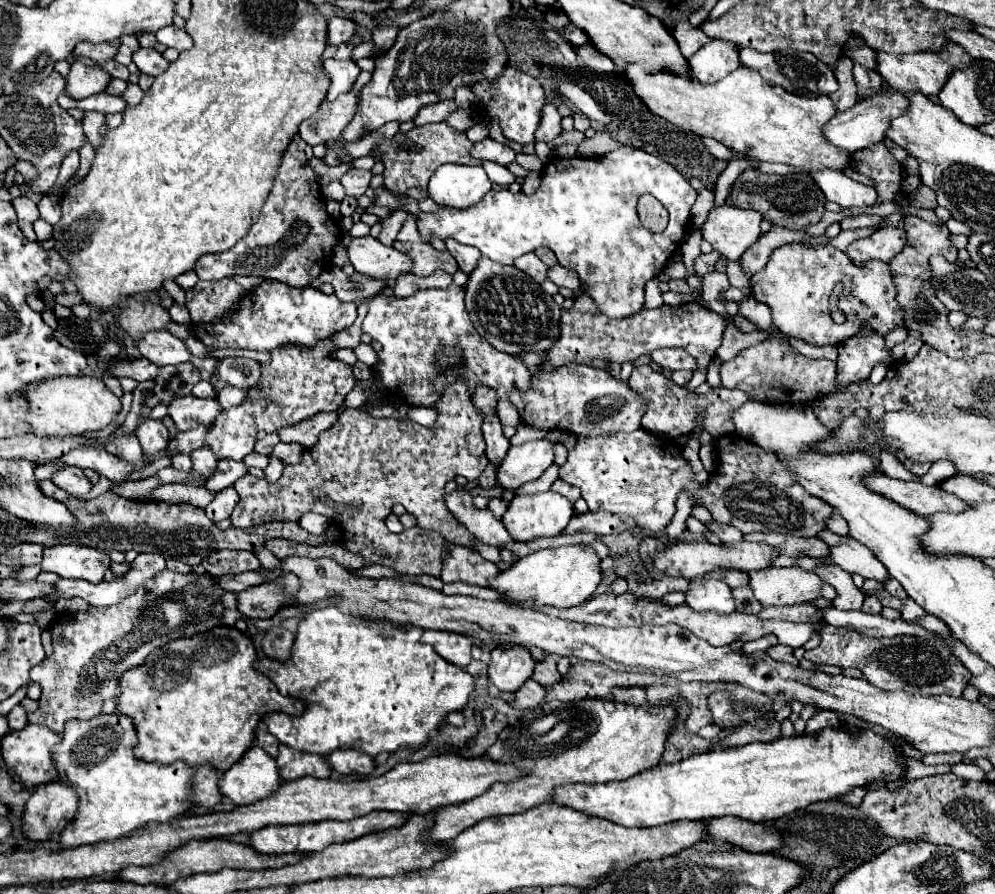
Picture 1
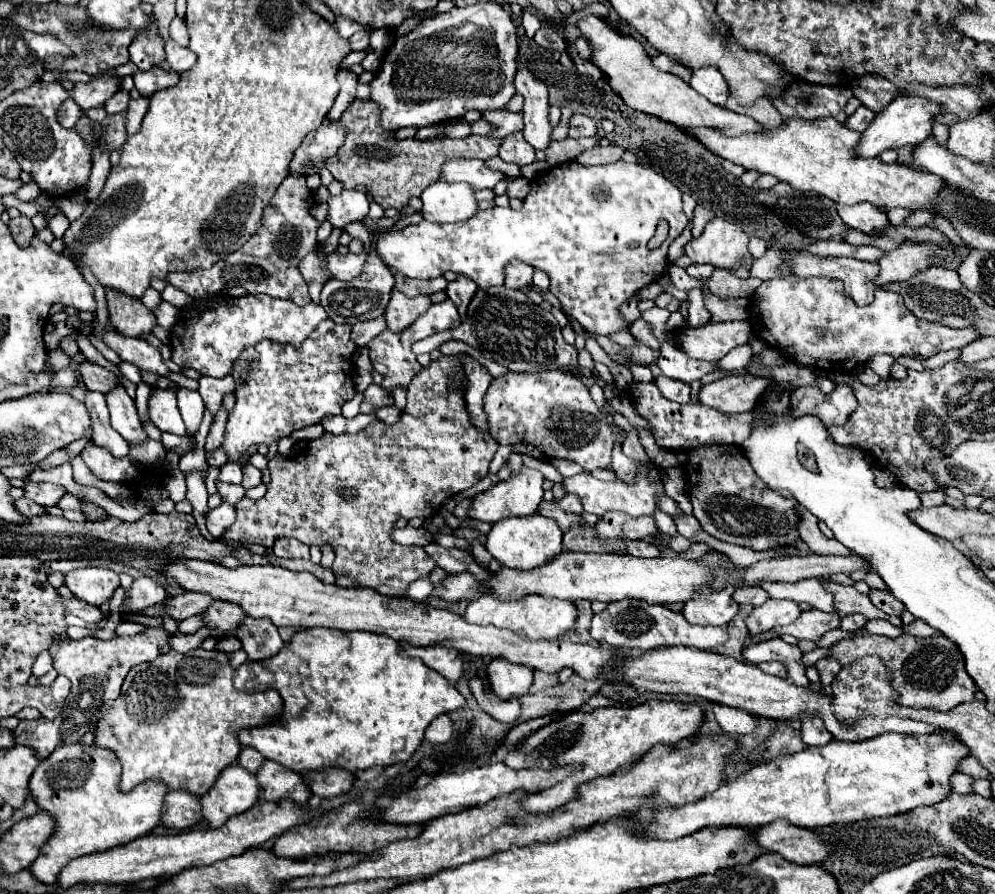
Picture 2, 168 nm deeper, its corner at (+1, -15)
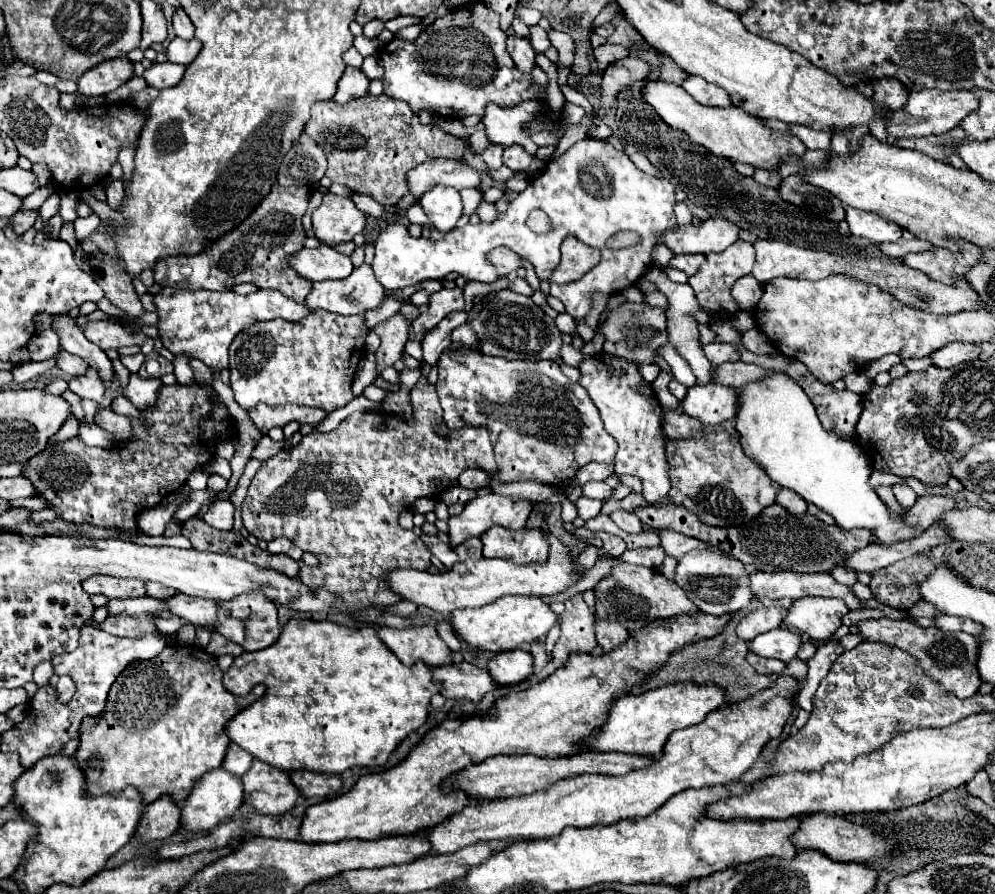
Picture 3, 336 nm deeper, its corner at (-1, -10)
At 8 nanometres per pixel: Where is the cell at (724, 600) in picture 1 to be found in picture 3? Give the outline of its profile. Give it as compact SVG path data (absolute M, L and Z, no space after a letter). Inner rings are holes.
M689 552L677 564L677 586L687 594L687 598L703 612L711 616L731 616L749 606L753 594L749 590L749 574L745 566L725 556L723 552Z

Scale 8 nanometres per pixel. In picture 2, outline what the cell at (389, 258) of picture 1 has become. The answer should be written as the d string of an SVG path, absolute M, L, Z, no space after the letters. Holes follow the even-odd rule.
M365 251L359 255L355 255L355 253L347 253L347 255L333 253L333 255L327 255L325 269L339 281L351 281L361 273L365 259L367 259Z

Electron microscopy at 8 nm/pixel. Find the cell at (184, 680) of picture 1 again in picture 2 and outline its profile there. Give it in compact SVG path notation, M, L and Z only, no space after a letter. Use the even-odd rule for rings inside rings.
M195 649L187 655L169 651L165 655L159 655L153 663L137 665L133 671L129 671L123 681L121 695L113 703L105 703L105 707L101 707L101 719L97 721L93 743L97 747L113 751L121 763L123 773L119 789L123 793L131 791L135 785L147 779L157 779L163 781L171 791L181 789L189 795L203 797L215 783L217 775L227 765L237 761L237 755L241 751L237 731L269 723L281 715L283 701L277 691L241 693L233 687L233 675L235 669L229 665L227 653L219 653L215 649Z

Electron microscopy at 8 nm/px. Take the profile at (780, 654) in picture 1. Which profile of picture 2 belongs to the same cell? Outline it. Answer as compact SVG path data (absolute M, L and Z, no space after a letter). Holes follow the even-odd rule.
M771 661L771 663L761 663L759 667L761 667L761 671L769 673L769 675L775 675L775 677L787 679L787 669L785 669L785 665L783 665L783 663L779 663L779 661Z

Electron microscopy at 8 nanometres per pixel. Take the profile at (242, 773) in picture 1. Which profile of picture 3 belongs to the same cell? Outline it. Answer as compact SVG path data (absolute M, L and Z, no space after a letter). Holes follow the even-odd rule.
M217 768L209 774L205 774L203 778L199 778L199 782L193 786L183 810L181 810L181 824L193 832L207 832L213 830L219 822L231 818L239 806L243 804L243 782L239 776L227 772L225 768Z

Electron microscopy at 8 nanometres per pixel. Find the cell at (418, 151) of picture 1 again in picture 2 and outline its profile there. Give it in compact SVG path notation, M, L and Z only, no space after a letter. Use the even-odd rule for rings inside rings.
M355 99L349 109L337 121L345 129L343 147L325 163L331 175L343 183L345 189L355 189L363 185L373 201L383 209L403 209L411 197L419 197L425 187L439 179L441 165L449 159L482 159L497 156L502 139L490 139L471 135L467 139L435 137L435 139L403 139L399 141L395 133L381 127L381 107L373 101Z

